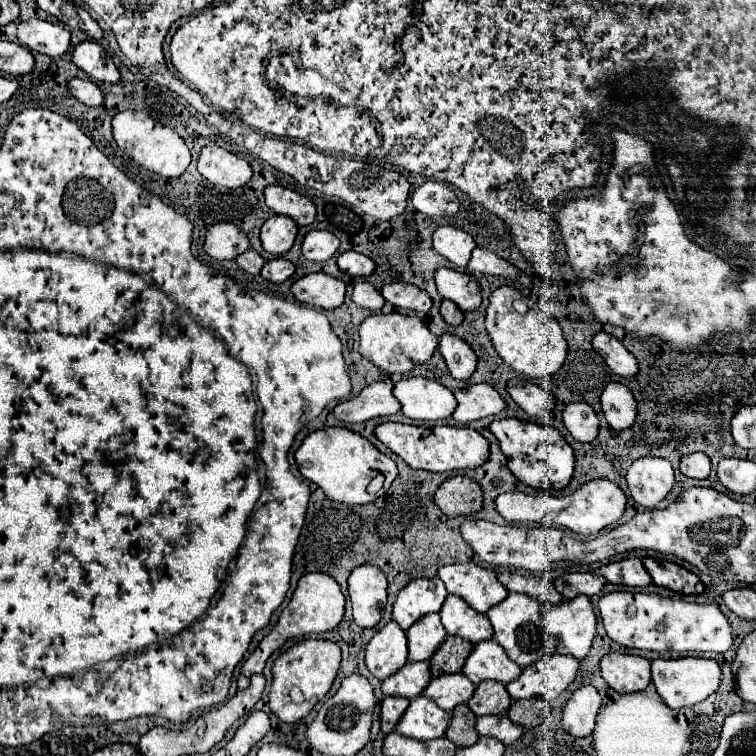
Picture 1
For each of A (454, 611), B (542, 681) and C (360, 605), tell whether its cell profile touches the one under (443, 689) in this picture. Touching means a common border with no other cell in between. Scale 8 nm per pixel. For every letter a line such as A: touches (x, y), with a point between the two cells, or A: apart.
A: apart
B: apart
C: apart

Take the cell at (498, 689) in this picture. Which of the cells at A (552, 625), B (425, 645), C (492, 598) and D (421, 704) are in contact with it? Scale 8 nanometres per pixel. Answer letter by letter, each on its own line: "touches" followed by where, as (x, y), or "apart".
A: apart
B: apart
C: apart
D: apart

